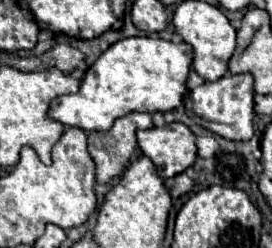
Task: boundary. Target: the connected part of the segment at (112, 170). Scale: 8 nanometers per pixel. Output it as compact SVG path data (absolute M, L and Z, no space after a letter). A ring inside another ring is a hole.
M134 112L118 118L110 130L88 134L88 152L96 162L96 180L100 184L122 176L138 148L136 130L140 128L152 128L150 114Z

